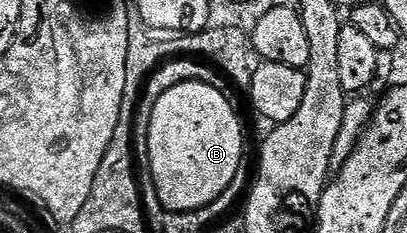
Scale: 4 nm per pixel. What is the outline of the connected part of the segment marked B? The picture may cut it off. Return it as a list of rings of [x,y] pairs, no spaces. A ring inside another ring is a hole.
[[[181,82],[173,86],[157,102],[153,114],[148,115],[149,120],[149,165],[148,173],[153,173],[153,186],[157,189],[157,198],[162,202],[164,209],[169,212],[180,212],[182,210],[202,210],[204,206],[212,206],[225,194],[225,189],[237,178],[241,170],[241,153],[245,150],[245,138],[241,135],[241,118],[237,115],[235,107],[229,103],[229,98],[221,90],[208,86],[205,82]]]

